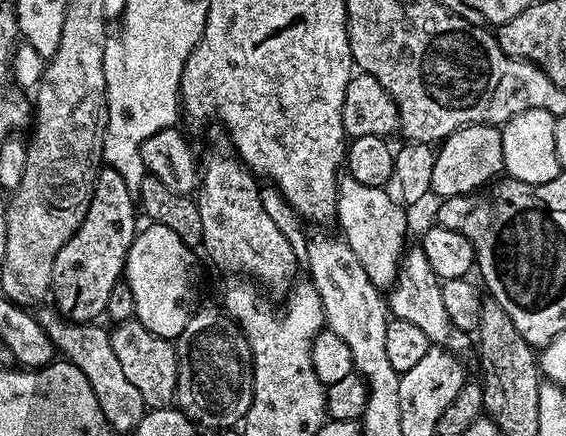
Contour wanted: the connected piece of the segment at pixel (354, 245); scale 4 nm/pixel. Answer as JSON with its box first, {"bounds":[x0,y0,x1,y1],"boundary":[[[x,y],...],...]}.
{"bounds":[338,176,407,288],"boundary":[[[349,176],[338,179],[338,217],[341,237],[356,252],[356,260],[364,264],[368,280],[380,288],[389,288],[398,279],[398,267],[402,255],[407,249],[405,209],[398,210],[399,203],[392,197],[391,191],[381,186],[360,184],[360,180]]]}

